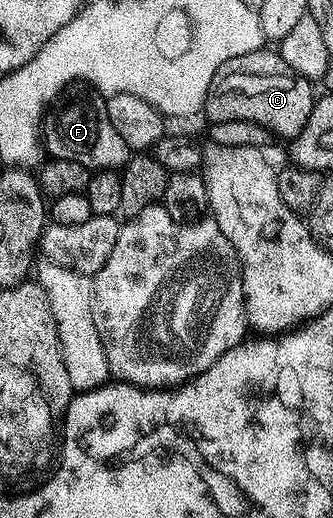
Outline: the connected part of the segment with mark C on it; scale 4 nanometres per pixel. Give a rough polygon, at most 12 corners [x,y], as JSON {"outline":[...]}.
{"outline":[[278,50],[217,69],[208,124],[253,121],[296,139],[313,113],[312,80]]}

